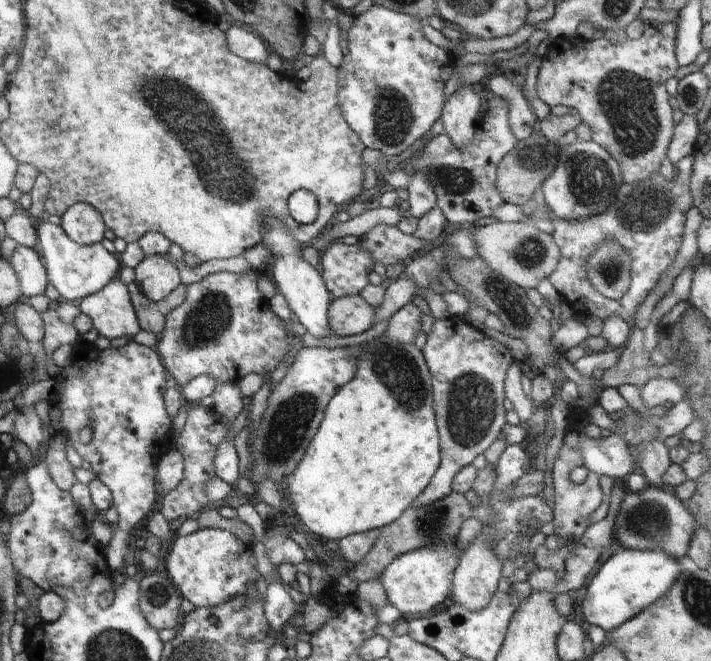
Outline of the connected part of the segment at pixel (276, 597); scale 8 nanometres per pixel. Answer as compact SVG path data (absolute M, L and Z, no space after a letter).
M274 580L274 582L268 584L263 609L266 619L270 620L269 626L274 628L276 633L281 632L287 621L290 621L296 613L293 600L279 580Z

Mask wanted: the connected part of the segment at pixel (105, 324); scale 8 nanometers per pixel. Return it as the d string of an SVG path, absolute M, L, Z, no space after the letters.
M120 276L101 292L79 303L81 310L91 316L95 328L108 339L136 336L141 328L133 296Z

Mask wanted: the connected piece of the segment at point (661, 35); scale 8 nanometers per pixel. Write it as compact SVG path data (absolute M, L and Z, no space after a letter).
M679 16L674 22L648 22L640 38L627 38L617 45L610 44L601 34L590 41L582 40L580 36L560 37L550 43L537 75L537 98L550 108L560 104L576 108L581 120L592 131L592 141L619 162L619 170L625 184L648 181L650 174L656 174L666 158L666 150L674 130L672 108L668 104L666 94L666 80L675 76L678 70L674 56L674 34L678 19Z

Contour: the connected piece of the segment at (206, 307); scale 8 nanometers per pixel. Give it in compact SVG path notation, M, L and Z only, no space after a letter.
M254 270L244 275L218 272L188 286L184 304L169 314L167 328L157 344L172 382L184 388L198 376L213 375L219 384L239 383L249 373L271 374L288 354L286 330L268 302L262 300L257 288L258 275Z

